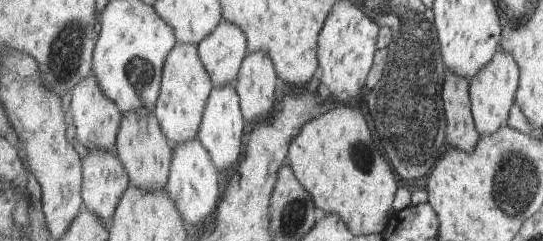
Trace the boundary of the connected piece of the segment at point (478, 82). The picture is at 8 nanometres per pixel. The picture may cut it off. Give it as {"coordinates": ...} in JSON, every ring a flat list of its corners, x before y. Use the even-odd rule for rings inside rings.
{"coordinates":[[499,49,483,70,471,79,471,108,480,135,493,134,506,123,508,111,517,99,520,68,517,59,504,49]]}

